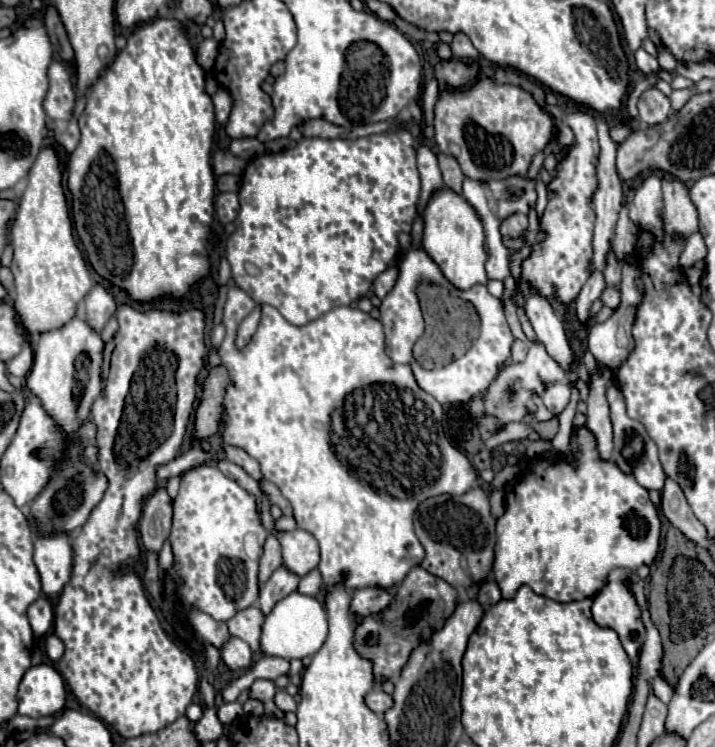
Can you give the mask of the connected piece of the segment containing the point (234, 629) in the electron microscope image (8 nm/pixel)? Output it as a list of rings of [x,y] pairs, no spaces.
[[[254,604],[242,612],[238,612],[232,620],[228,620],[228,628],[230,634],[244,640],[254,654],[258,654],[260,650],[260,634],[262,634],[262,624],[264,624],[264,614],[262,610]]]

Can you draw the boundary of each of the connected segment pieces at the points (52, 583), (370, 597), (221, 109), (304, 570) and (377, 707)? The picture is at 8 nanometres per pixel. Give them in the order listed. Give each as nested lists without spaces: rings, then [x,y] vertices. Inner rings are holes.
[[[38,536],[34,540],[34,564],[40,574],[42,594],[48,598],[60,596],[62,588],[72,574],[74,552],[70,548],[70,536]]]
[[[362,588],[352,592],[350,612],[354,616],[370,616],[382,612],[392,602],[392,594],[382,588]]]
[[[218,90],[214,94],[212,102],[214,102],[214,118],[216,118],[216,122],[224,124],[228,120],[228,114],[230,114],[230,104],[232,104],[230,94],[226,90]]]
[[[296,528],[292,532],[278,534],[278,538],[282,544],[282,558],[286,568],[296,572],[298,576],[304,576],[318,566],[318,542],[310,532]]]
[[[374,688],[366,694],[366,706],[378,716],[382,716],[382,712],[386,712],[386,708],[390,708],[390,704],[392,704],[392,696],[382,692],[380,688]]]

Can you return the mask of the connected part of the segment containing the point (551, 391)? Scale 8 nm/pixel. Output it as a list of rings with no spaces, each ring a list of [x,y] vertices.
[[[552,384],[550,388],[546,388],[542,400],[552,414],[560,414],[570,402],[570,388],[566,384]]]

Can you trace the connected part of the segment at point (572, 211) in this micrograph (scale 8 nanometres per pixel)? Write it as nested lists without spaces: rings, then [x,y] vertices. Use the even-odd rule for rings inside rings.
[[[566,110],[564,124],[574,132],[574,144],[566,150],[556,166],[556,176],[550,180],[548,188],[548,206],[540,216],[540,230],[546,234],[542,242],[532,244],[530,256],[522,262],[522,278],[550,304],[560,300],[570,304],[582,290],[588,280],[588,266],[592,260],[592,232],[596,214],[590,206],[592,196],[598,188],[596,164],[598,164],[598,138],[596,138],[596,120],[584,110]]]

